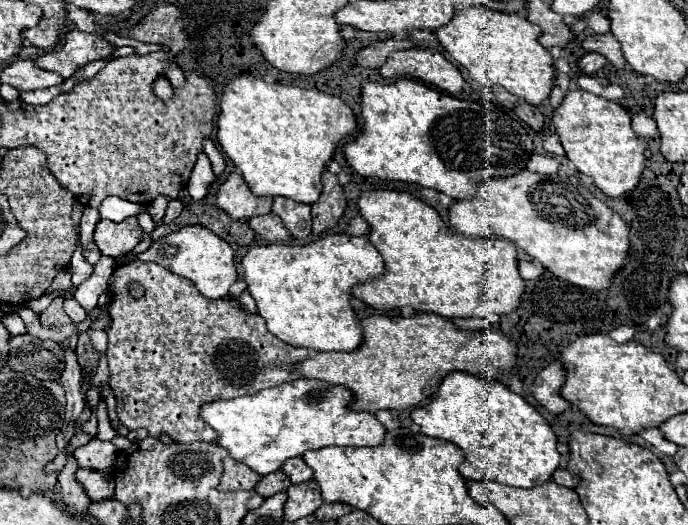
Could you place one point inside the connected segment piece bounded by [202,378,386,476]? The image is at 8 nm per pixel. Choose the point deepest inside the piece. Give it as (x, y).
(264, 430)

